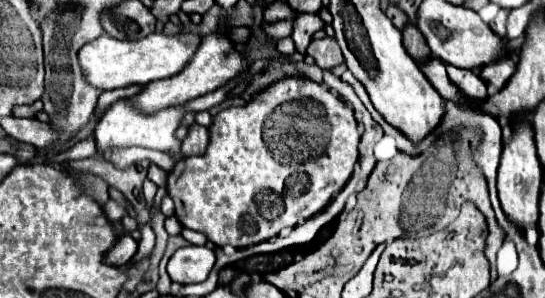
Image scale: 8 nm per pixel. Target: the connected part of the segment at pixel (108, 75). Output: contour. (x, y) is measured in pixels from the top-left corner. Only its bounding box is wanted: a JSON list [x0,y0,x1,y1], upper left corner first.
[78,33,200,91]

